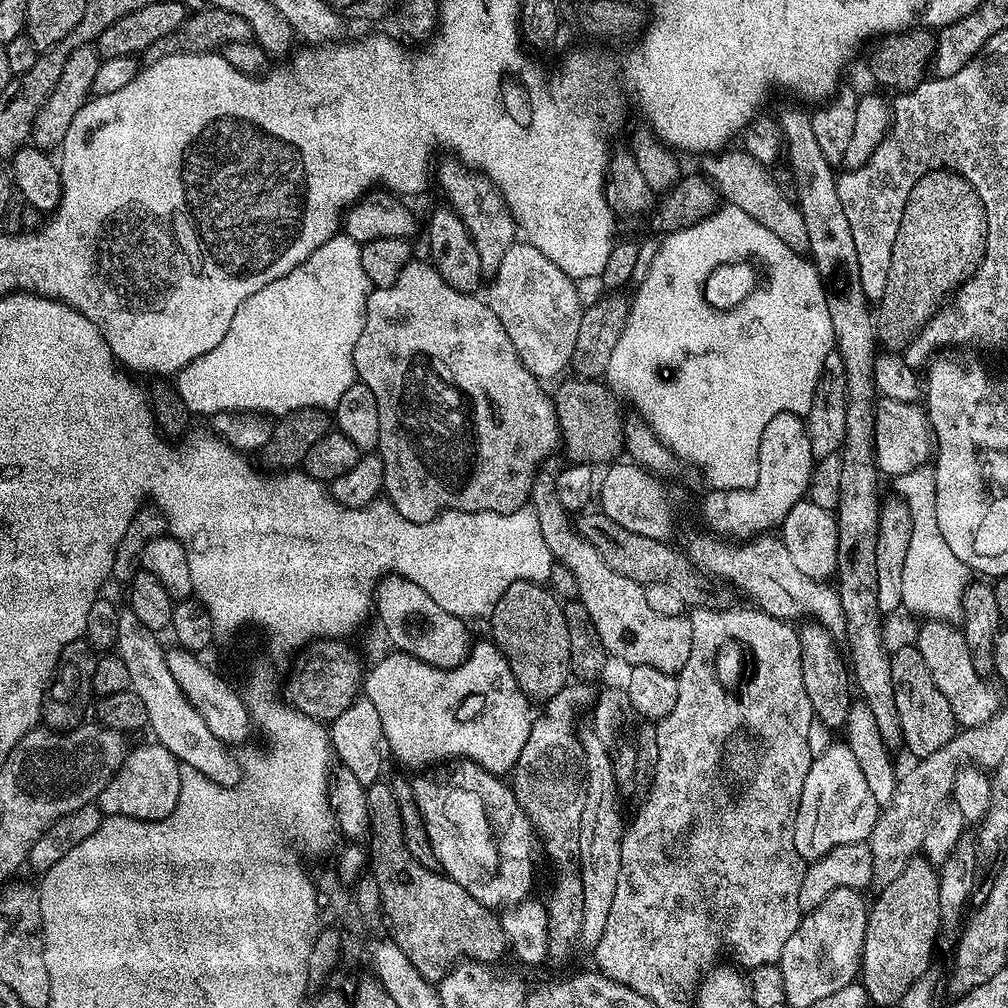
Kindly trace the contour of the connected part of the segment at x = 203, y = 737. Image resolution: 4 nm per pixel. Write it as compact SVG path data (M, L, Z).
M130 610L119 613L117 618L117 638L114 645L115 655L126 662L126 670L130 673L132 683L130 691L142 698L142 706L146 706L148 728L153 732L155 743L161 744L174 758L181 761L184 768L198 770L198 774L206 774L210 782L222 788L233 788L240 783L242 772L240 764L231 756L229 745L223 744L202 722L202 714L194 710L182 692L182 686L175 681L170 672L165 645L160 645L157 633L150 631Z

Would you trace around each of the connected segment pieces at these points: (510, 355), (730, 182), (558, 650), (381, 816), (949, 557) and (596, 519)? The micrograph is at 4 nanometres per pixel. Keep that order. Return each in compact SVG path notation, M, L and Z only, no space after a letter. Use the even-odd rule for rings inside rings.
M419 258L409 260L402 274L398 274L398 282L394 282L394 286L369 291L362 334L358 334L358 342L354 346L354 370L359 383L370 386L378 402L378 455L384 467L383 495L395 506L398 514L402 514L402 518L415 524L425 524L447 511L513 512L529 503L532 479L540 461L551 457L548 455L552 447L557 447L560 440L555 406L549 393L544 393L545 385L530 374L530 370L526 370L518 350L514 350L514 342L510 342L510 334L506 334L506 326L498 322L498 314L494 314L494 310L479 295L454 290L454 286L446 283L430 262L424 261L423 264Z
M720 150L703 157L703 175L716 187L719 199L725 205L742 210L742 214L750 214L754 222L762 222L762 226L766 226L770 234L778 234L778 238L782 238L782 242L786 242L786 246L790 246L795 252L807 253L806 222L802 222L799 207L778 190L777 183L769 172L769 165L758 162L758 158L754 158L749 152L728 151Z
M534 580L514 582L506 594L498 598L498 606L494 606L490 623L491 639L508 659L518 686L529 700L547 702L565 691L564 683L570 677L572 666L572 633L565 605L554 591Z
M377 782L368 789L368 834L366 847L370 861L370 873L377 879L381 891L382 916L388 919L390 939L402 948L415 970L423 979L431 982L439 982L444 979L449 971L459 962L477 962L493 965L503 952L509 951L508 936L500 921L500 916L495 911L482 906L480 902L458 882L454 882L449 876L435 868L427 868L417 859L412 858L406 848L403 837L402 814L399 813L398 802L388 782Z
M932 466L915 468L910 474L895 477L894 484L900 491L899 499L907 503L912 515L908 563L902 578L903 607L922 612L922 616L929 619L959 621L964 587L970 583L970 569L946 546L946 538L942 538L942 530L938 530L936 469Z
M599 510L581 511L575 517L574 527L579 536L598 550L606 564L623 577L643 585L665 583L666 586L673 587L681 595L684 604L690 608L701 607L709 601L708 590L704 584L705 577L692 567L691 557L687 553L682 554L668 545L667 541L635 534L627 525Z

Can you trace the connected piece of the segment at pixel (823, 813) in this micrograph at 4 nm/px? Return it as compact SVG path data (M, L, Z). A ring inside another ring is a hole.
M847 743L832 744L813 759L806 774L794 826L794 846L804 861L811 862L821 860L827 852L840 846L863 844L872 835L881 811Z

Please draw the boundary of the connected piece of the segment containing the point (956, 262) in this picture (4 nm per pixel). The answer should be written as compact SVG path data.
M941 170L923 176L916 183L902 216L898 238L892 247L886 290L875 309L876 338L879 347L888 354L900 354L920 334L925 322L955 293L961 284L980 268L988 245L986 210L970 182L956 172Z

